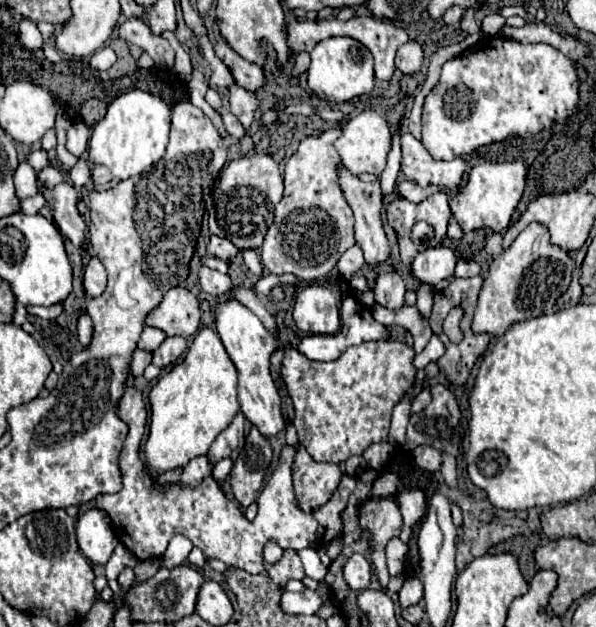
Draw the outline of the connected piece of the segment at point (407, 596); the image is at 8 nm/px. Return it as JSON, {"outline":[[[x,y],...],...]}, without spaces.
{"outline":[[[407,578],[403,582],[403,588],[399,590],[399,604],[401,608],[405,606],[411,606],[411,604],[417,604],[423,596],[423,586],[417,578]]]}

